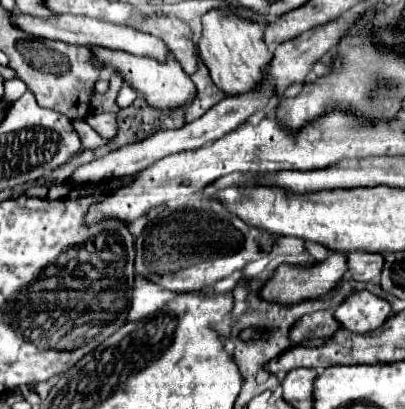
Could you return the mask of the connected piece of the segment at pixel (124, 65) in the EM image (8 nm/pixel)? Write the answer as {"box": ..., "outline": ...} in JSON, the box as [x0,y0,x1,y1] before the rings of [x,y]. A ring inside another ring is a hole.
{"box":[92,46,196,112],"outline":[[[92,46],[92,62],[98,68],[110,68],[114,74],[118,74],[130,88],[134,88],[150,108],[162,110],[162,112],[172,112],[180,106],[186,106],[188,102],[192,102],[196,98],[196,86],[190,80],[190,76],[186,76],[186,72],[182,70],[182,66],[176,60],[166,60],[166,62],[158,62],[154,58],[146,58],[146,56],[134,56],[134,54],[126,54],[124,50],[110,50],[110,48],[100,48],[100,46]]]}

